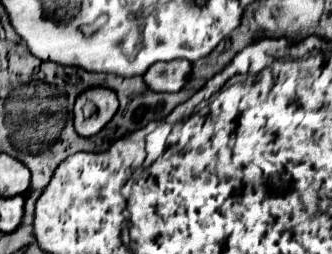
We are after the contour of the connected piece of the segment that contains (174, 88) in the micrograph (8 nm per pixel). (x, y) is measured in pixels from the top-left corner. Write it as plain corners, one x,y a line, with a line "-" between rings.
186,60
156,62
146,70
144,82
156,92
178,92
190,74
190,68
192,64

